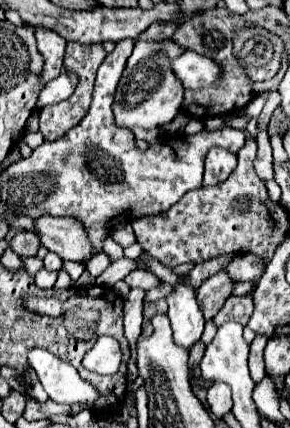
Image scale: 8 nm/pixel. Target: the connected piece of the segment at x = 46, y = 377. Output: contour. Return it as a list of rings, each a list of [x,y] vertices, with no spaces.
[[[43,348],[29,350],[29,366],[37,372],[45,392],[55,402],[75,404],[95,402],[99,398],[99,392],[89,382],[81,380],[73,366],[65,364]]]

